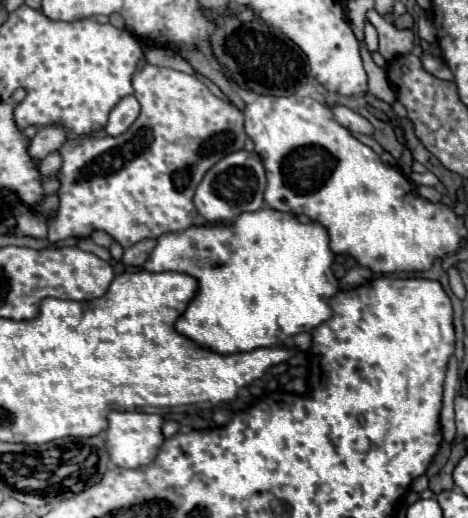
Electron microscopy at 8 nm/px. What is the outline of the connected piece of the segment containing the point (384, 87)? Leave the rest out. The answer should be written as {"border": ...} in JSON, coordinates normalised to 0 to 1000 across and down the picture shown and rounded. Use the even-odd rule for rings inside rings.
{"border":[[[771,85],[771,108],[776,108],[776,124],[780,124],[780,139],[788,147],[788,178],[797,185],[806,185],[810,193],[840,201],[844,197],[844,181],[823,151],[823,139],[793,116],[793,104],[784,100],[784,93]]]}

